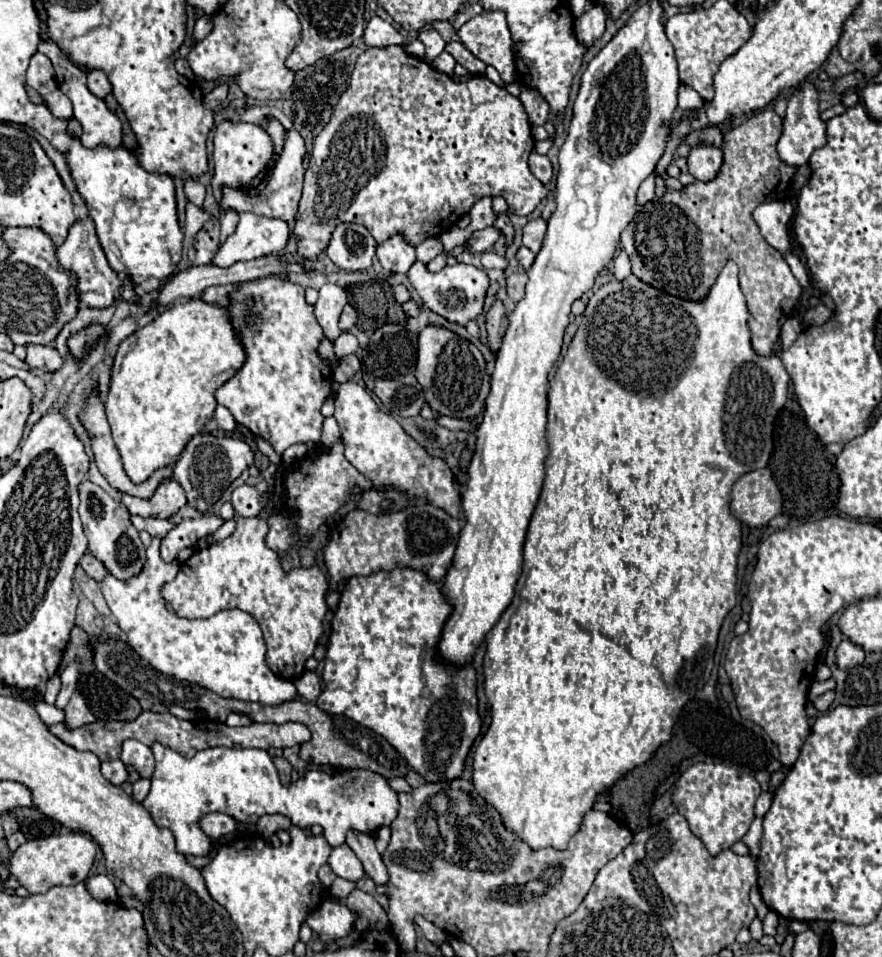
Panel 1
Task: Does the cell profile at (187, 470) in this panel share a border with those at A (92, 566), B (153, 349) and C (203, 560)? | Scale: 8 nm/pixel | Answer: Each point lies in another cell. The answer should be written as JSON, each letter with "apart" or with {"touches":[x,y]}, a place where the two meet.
{"A":"apart","B":{"touches":[185,446]},"C":"apart"}

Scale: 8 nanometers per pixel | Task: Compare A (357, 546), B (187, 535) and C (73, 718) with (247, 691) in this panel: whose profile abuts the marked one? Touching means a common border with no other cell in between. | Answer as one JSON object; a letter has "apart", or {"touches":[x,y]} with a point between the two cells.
{"A":"apart","B":{"touches":[162,557]},"C":"apart"}

